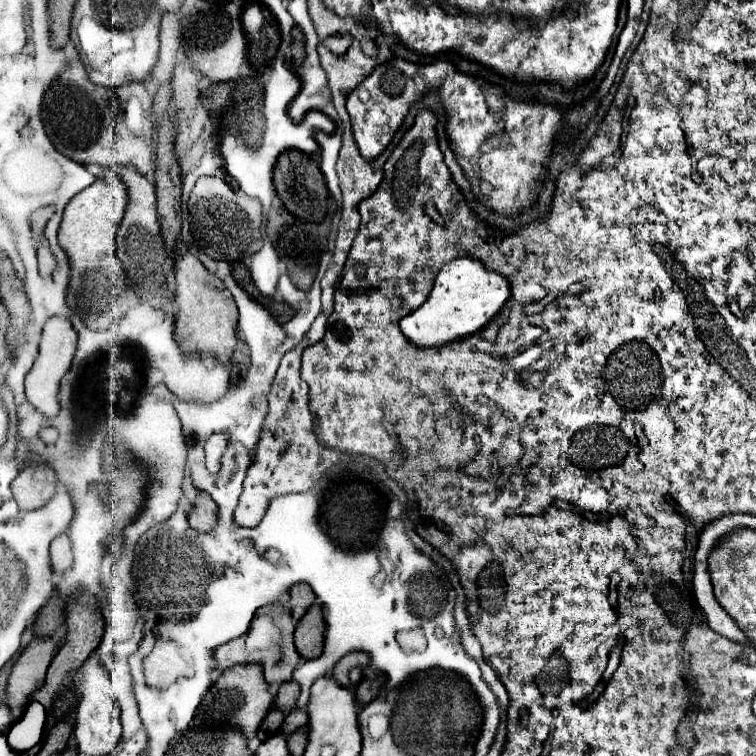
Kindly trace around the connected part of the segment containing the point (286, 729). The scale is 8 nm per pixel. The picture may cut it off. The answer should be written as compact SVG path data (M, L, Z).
M295 709L295 711L291 711L291 713L285 717L279 733L283 733L283 735L287 737L287 735L291 735L293 731L297 731L297 729L301 729L301 727L305 727L305 725L307 725L307 713Z

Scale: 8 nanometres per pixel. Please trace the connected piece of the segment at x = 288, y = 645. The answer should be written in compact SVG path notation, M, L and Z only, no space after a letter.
M281 603L271 605L265 611L269 611L269 609L271 609L271 613L256 613L249 628L251 630L242 637L219 645L215 649L215 653L213 653L215 669L219 673L223 673L223 671L227 671L227 667L235 667L235 665L261 664L265 681L269 685L281 685L285 681L291 681L291 675L301 661L294 645L295 624L291 621L289 609L283 607Z

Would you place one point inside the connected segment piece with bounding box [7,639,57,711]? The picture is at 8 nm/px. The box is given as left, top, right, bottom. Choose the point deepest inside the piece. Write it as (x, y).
(27, 675)

